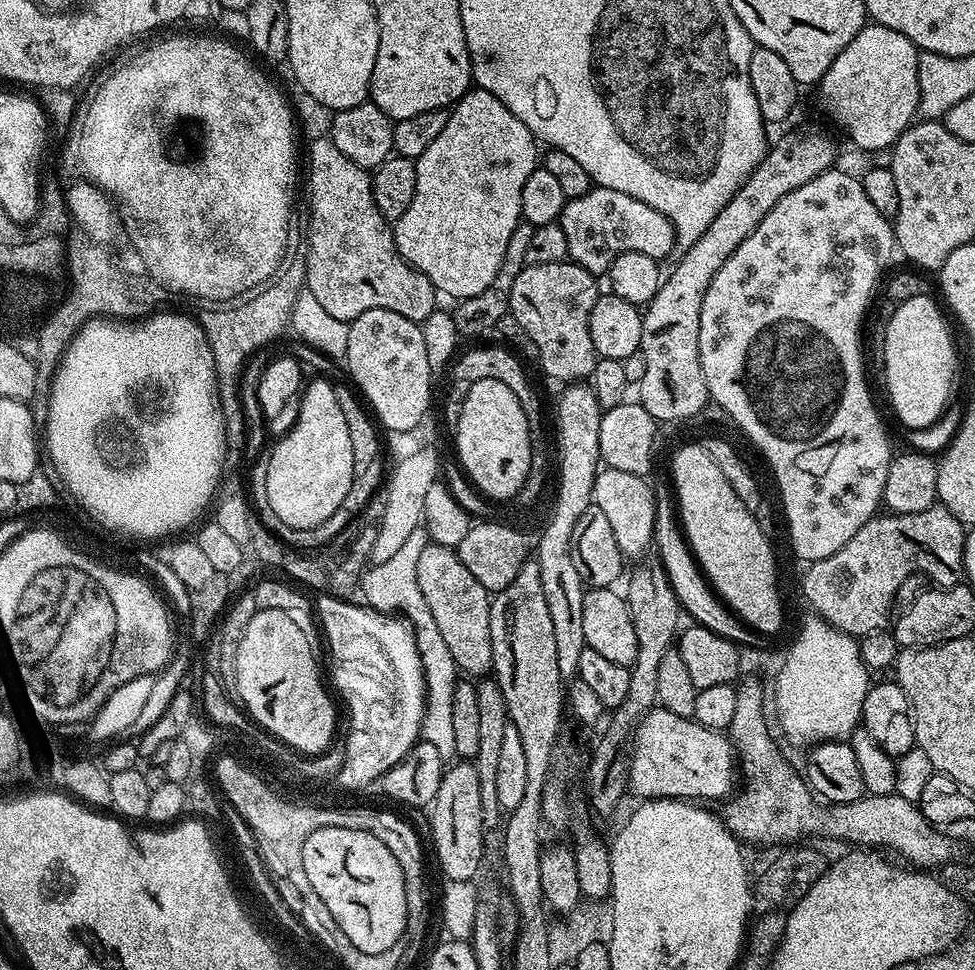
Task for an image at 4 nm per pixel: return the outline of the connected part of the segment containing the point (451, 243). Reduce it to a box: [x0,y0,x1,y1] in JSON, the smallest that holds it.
[394,86,538,302]

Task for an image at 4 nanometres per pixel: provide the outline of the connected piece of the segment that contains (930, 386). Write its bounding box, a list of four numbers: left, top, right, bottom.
[884,295,956,428]

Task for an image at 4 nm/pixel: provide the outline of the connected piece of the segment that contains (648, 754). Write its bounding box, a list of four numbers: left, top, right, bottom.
[627,706,738,801]

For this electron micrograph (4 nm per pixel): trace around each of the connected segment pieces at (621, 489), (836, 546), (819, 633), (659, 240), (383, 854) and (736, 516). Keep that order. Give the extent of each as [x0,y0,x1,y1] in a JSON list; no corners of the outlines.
[[591,467,656,562],[698,170,894,562],[774,618,870,746],[558,188,676,278],[302,828,408,954],[672,442,784,634]]

